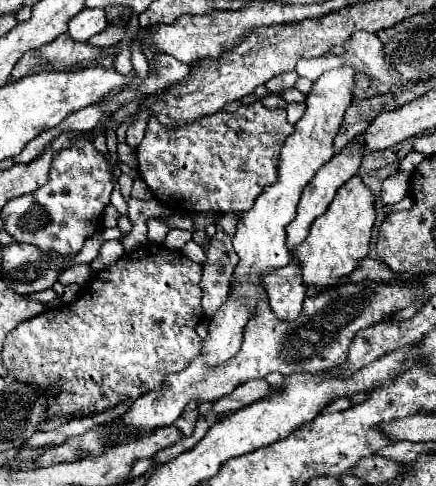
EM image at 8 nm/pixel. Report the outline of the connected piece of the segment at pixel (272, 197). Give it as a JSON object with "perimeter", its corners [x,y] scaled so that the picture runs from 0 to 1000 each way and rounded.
{"perimeter":[[[794,134],[734,154],[734,163],[702,195],[702,233],[679,253],[679,274],[661,282],[647,302],[638,377],[610,385],[606,397],[587,409],[583,426],[550,447],[541,484],[532,492],[537,516],[550,529],[537,558],[537,599],[573,632],[573,652],[592,644],[592,623],[610,607],[610,591],[601,582],[606,566],[665,541],[665,516],[656,508],[656,463],[679,447],[679,422],[693,401],[693,385],[706,381],[725,352],[766,319],[761,286],[771,282],[789,228],[807,212],[812,179],[812,146]]]}

